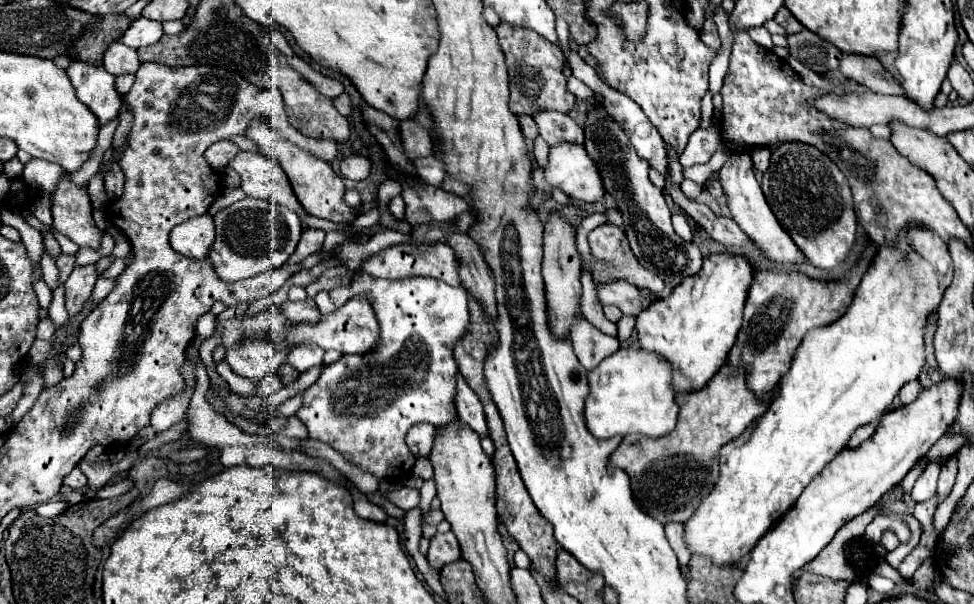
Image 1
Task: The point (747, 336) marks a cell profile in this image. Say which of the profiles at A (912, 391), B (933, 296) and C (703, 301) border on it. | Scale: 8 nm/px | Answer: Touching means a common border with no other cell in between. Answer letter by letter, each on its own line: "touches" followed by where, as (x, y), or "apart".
A: apart
B: touches (830, 323)
C: touches (742, 317)

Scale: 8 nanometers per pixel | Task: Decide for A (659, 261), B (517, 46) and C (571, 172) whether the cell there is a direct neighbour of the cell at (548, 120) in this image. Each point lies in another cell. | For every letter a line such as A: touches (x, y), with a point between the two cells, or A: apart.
A: touches (583, 133)
B: touches (550, 110)
C: touches (568, 141)

